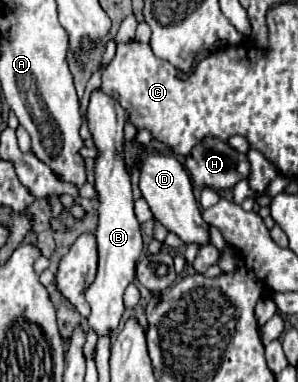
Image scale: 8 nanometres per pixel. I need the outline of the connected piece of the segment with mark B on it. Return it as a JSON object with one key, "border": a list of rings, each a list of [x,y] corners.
{"border":[[[94,91],[88,105],[88,125],[94,137],[100,155],[96,157],[96,191],[100,199],[98,209],[98,275],[94,283],[86,289],[86,301],[90,305],[88,327],[98,337],[112,337],[118,329],[118,323],[124,313],[124,289],[135,279],[135,266],[142,254],[142,235],[140,223],[134,215],[134,199],[132,199],[132,185],[130,175],[126,171],[126,163],[122,159],[122,143],[124,143],[124,109],[110,99],[108,95]]]}

